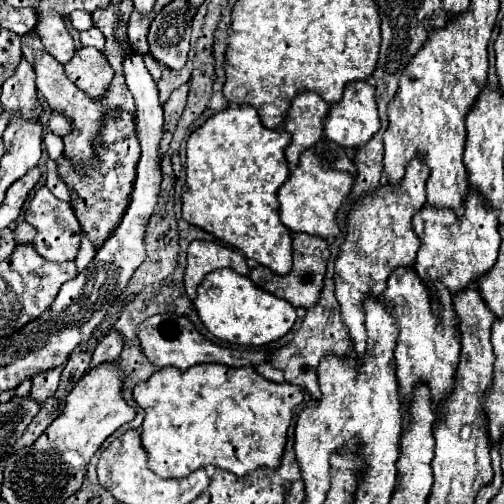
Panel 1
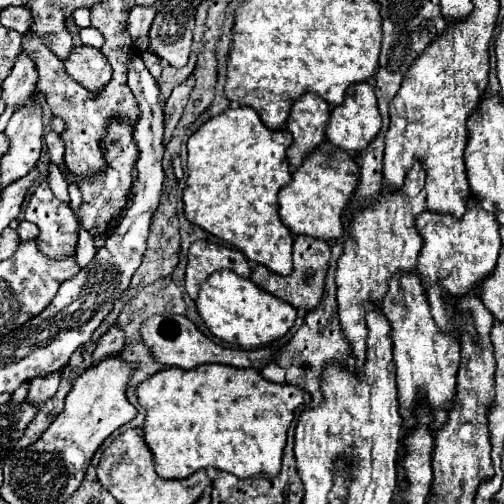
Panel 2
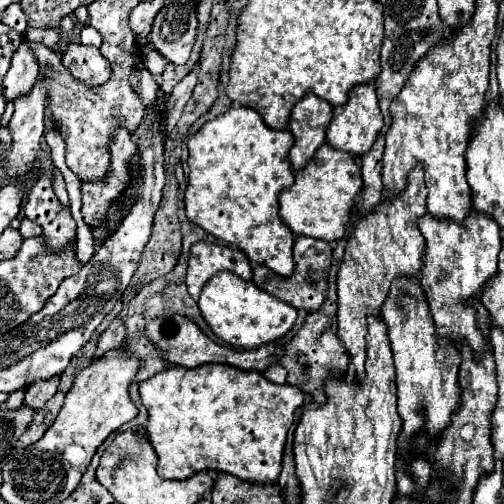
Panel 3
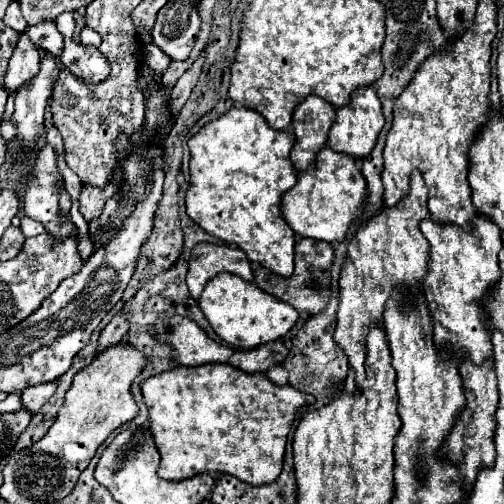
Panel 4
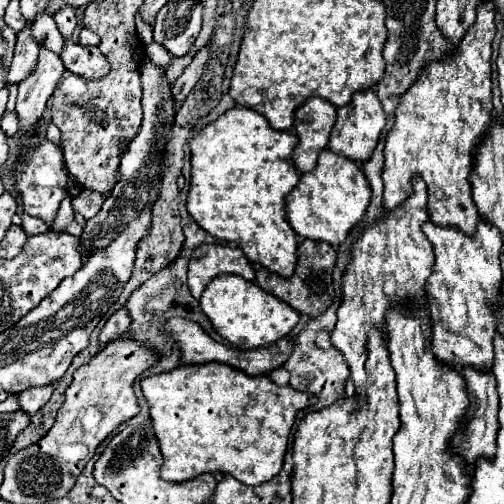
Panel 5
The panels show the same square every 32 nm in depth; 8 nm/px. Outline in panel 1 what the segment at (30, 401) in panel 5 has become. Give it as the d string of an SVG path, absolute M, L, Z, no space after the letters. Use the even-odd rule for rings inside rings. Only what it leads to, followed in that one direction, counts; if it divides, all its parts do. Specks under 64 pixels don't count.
M62 366L50 370L50 372L42 372L38 376L32 378L32 390L30 390L30 396L32 400L36 402L44 402L46 398L50 398L56 388L58 388L58 382L60 382L60 372L62 372Z

